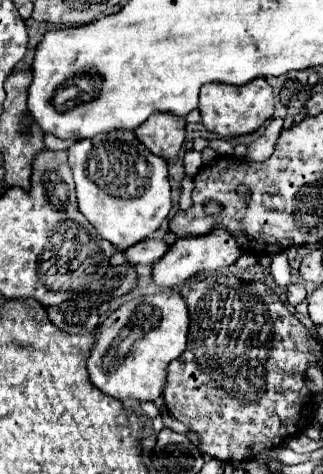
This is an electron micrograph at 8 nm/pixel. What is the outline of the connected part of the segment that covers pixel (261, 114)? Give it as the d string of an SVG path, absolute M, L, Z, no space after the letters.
M256 78L244 86L230 86L230 84L212 82L212 84L202 86L198 110L200 110L202 124L206 126L206 130L216 132L224 138L234 138L234 136L256 132L272 116L274 94L272 94L270 84L264 78Z

